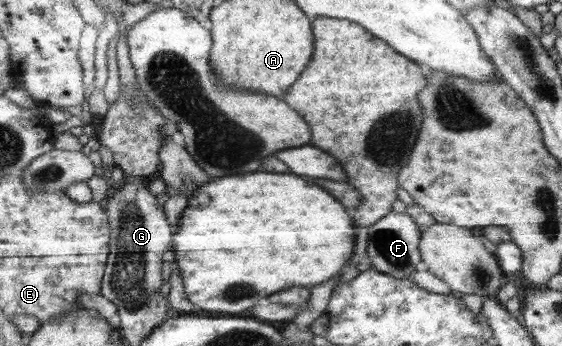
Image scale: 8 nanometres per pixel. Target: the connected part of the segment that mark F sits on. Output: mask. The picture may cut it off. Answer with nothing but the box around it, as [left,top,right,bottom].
[366,210,423,279]

